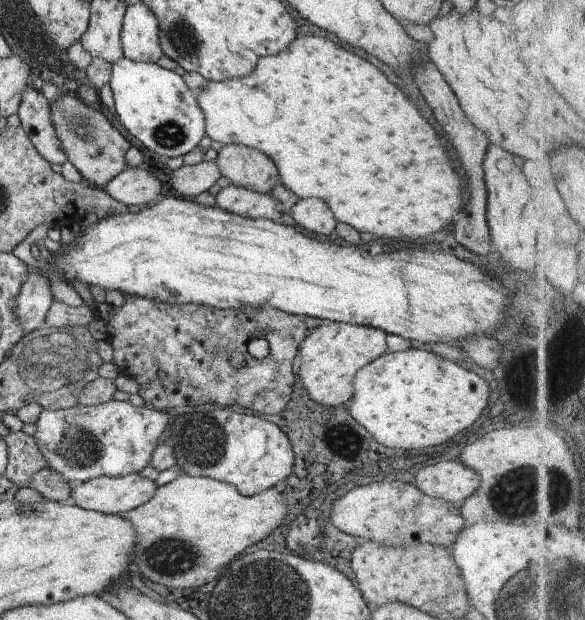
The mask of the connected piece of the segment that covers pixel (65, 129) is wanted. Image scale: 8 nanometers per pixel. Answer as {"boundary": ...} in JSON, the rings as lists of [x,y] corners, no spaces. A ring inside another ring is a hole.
{"boundary":[[[63,95],[50,107],[52,123],[66,159],[89,185],[103,188],[111,179],[128,169],[125,153],[131,146],[101,111],[93,109],[86,101]]]}

